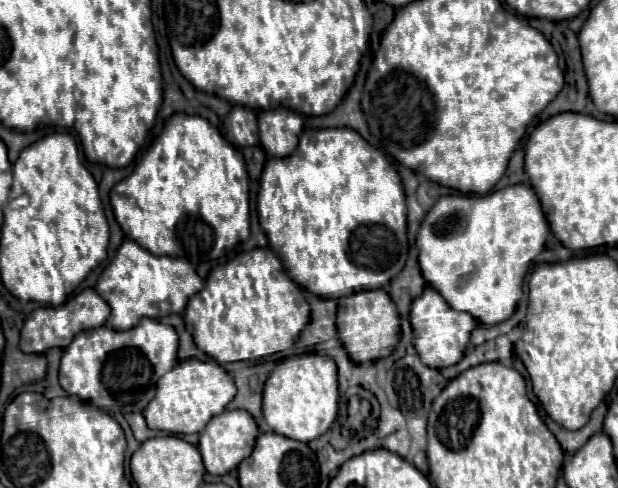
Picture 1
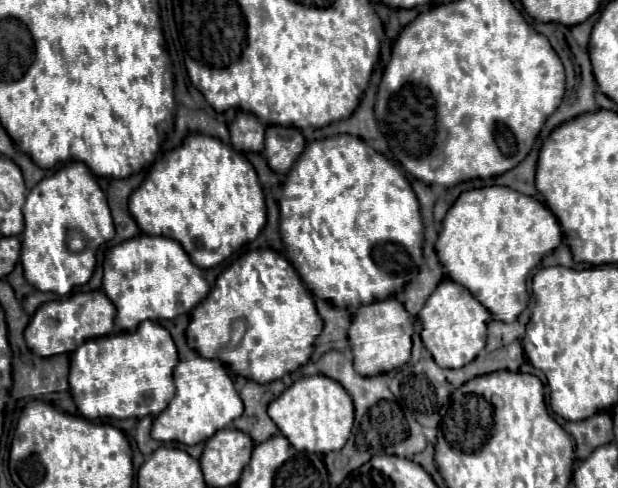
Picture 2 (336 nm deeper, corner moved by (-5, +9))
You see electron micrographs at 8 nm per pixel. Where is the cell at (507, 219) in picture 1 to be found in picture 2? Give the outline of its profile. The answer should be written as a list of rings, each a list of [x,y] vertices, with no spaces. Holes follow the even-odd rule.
[[[492,185],[460,193],[460,197],[452,203],[442,221],[442,231],[436,241],[436,253],[450,279],[474,293],[474,297],[490,311],[492,319],[512,323],[528,307],[530,297],[526,289],[526,279],[530,272],[546,253],[556,249],[560,243],[562,231],[558,227],[558,221],[542,201],[518,193],[510,187]]]

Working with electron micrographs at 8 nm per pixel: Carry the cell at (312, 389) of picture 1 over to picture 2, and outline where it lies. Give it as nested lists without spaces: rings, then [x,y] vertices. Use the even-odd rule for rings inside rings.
[[[310,375],[300,377],[294,381],[280,397],[276,397],[270,407],[268,415],[276,423],[282,435],[298,447],[298,451],[314,451],[314,453],[330,453],[342,449],[346,439],[350,437],[352,423],[354,423],[354,405],[346,389],[326,377],[326,375]]]

